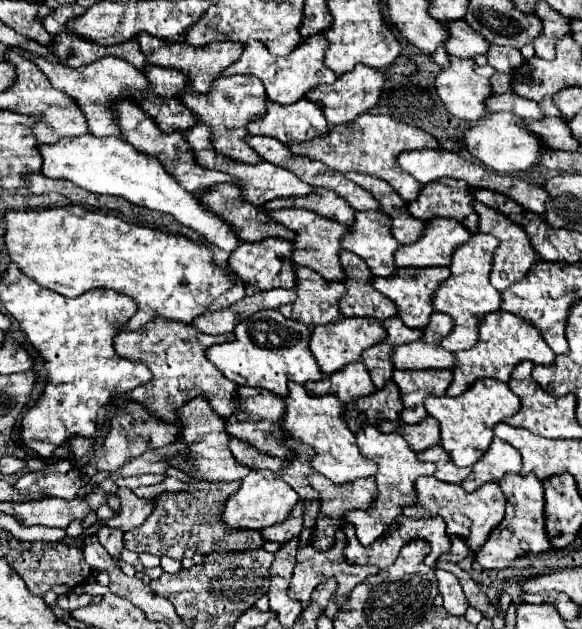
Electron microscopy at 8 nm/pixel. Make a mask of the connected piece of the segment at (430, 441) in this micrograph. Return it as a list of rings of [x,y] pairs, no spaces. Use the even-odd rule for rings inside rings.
[[[430,415],[418,425],[408,425],[408,423],[402,423],[402,421],[394,421],[394,423],[386,421],[386,423],[378,423],[378,429],[384,431],[384,433],[400,433],[408,441],[412,451],[422,451],[426,447],[440,443],[438,421]]]

